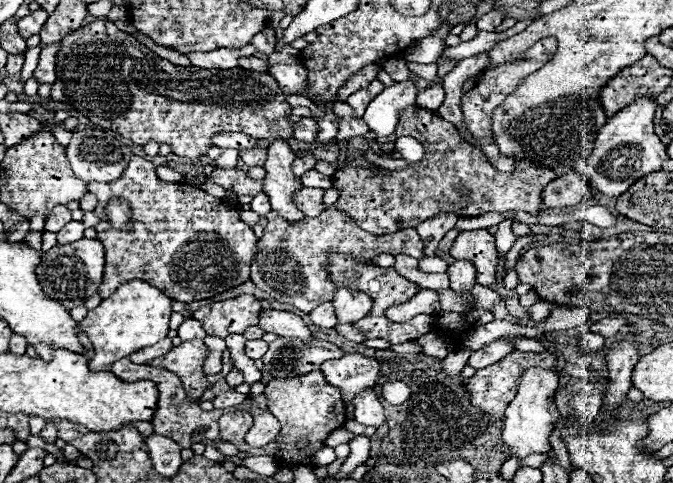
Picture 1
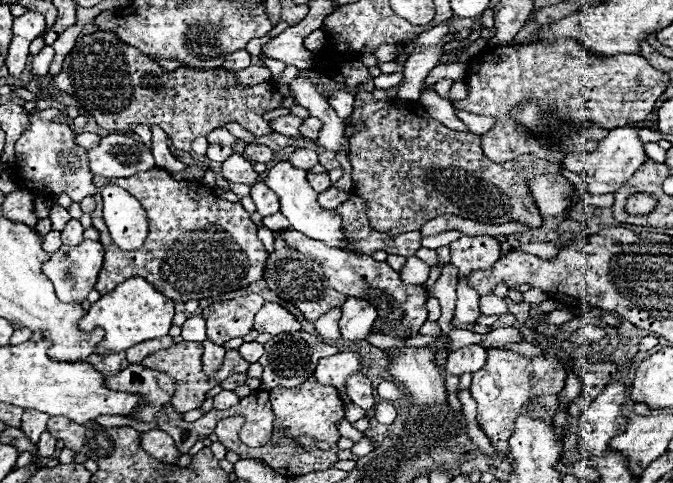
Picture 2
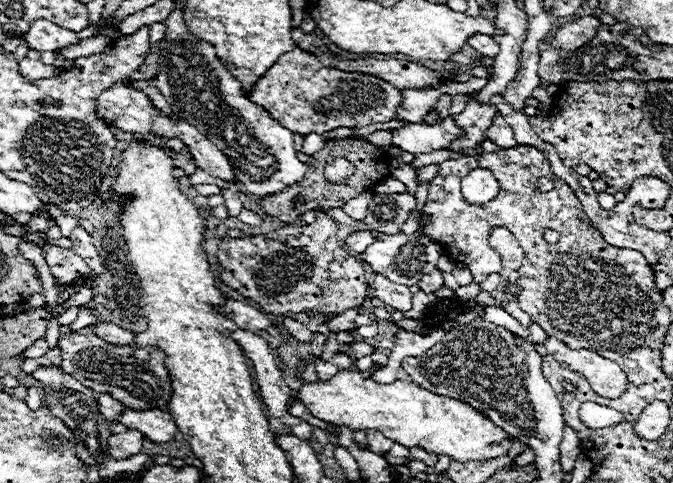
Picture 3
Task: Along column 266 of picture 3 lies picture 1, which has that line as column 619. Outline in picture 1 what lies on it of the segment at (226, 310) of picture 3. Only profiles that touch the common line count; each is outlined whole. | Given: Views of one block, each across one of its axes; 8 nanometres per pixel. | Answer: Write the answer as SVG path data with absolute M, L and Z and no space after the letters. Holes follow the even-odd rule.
M604 318L590 325L589 331L608 338L616 336L624 324L626 324L626 320L624 320L624 318Z

